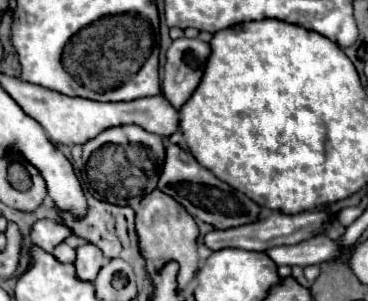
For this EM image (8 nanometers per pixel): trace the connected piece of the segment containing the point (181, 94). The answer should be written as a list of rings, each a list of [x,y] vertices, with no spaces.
[[[181,37],[169,47],[161,89],[175,109],[181,109],[201,83],[209,55],[211,45],[199,39]]]

